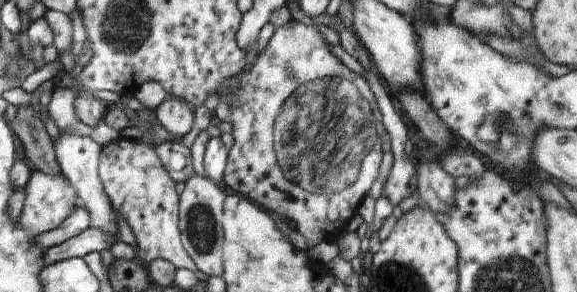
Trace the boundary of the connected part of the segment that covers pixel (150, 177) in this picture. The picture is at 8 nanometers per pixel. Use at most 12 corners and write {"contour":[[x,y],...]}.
{"contour":[[120,135],[98,174],[137,258],[198,270],[180,195],[151,144]]}

